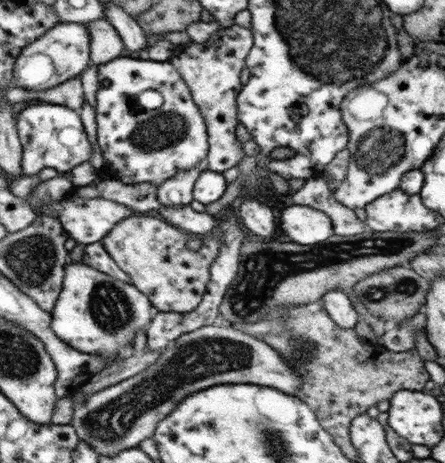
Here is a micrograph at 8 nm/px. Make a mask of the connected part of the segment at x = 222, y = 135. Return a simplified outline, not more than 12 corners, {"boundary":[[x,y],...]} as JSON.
{"boundary":[[231,25],[167,59],[204,118],[208,170],[245,153],[236,138],[240,71],[253,44]]}

